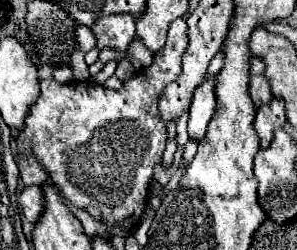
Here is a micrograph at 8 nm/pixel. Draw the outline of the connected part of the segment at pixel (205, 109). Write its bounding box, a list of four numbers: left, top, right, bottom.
[188,77,216,141]

